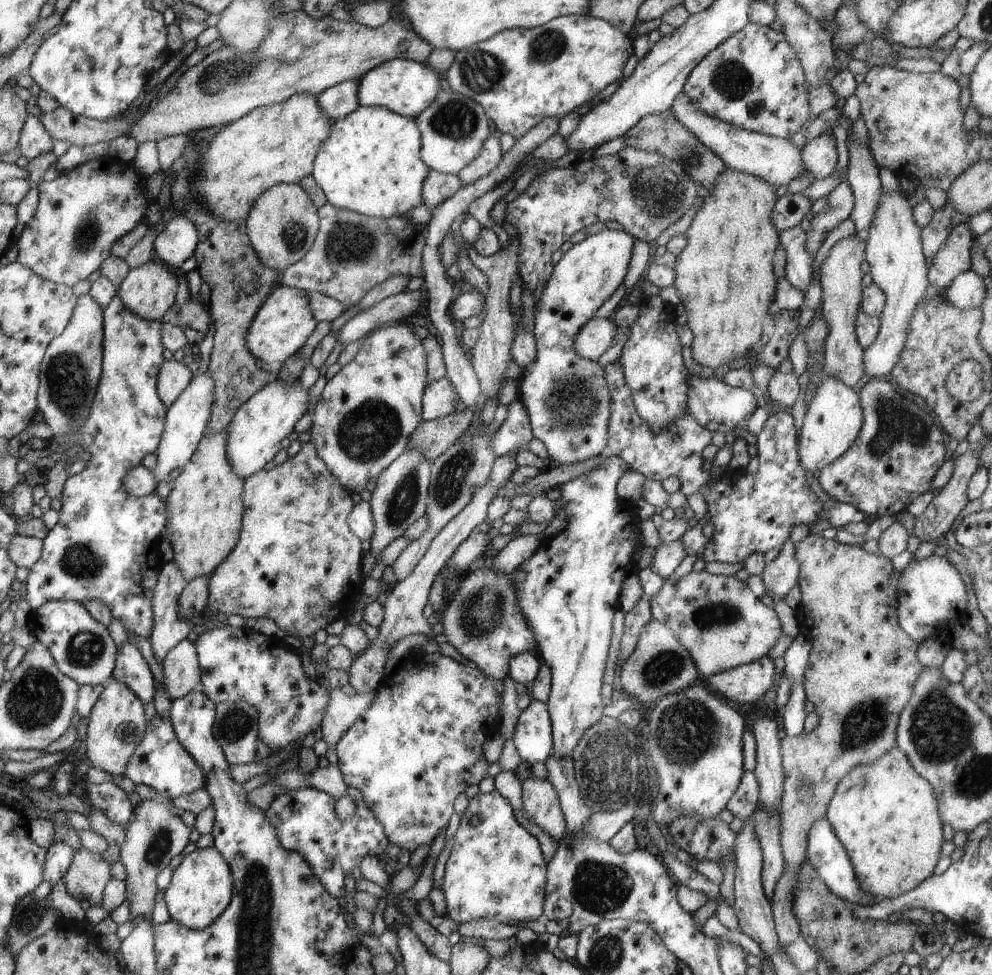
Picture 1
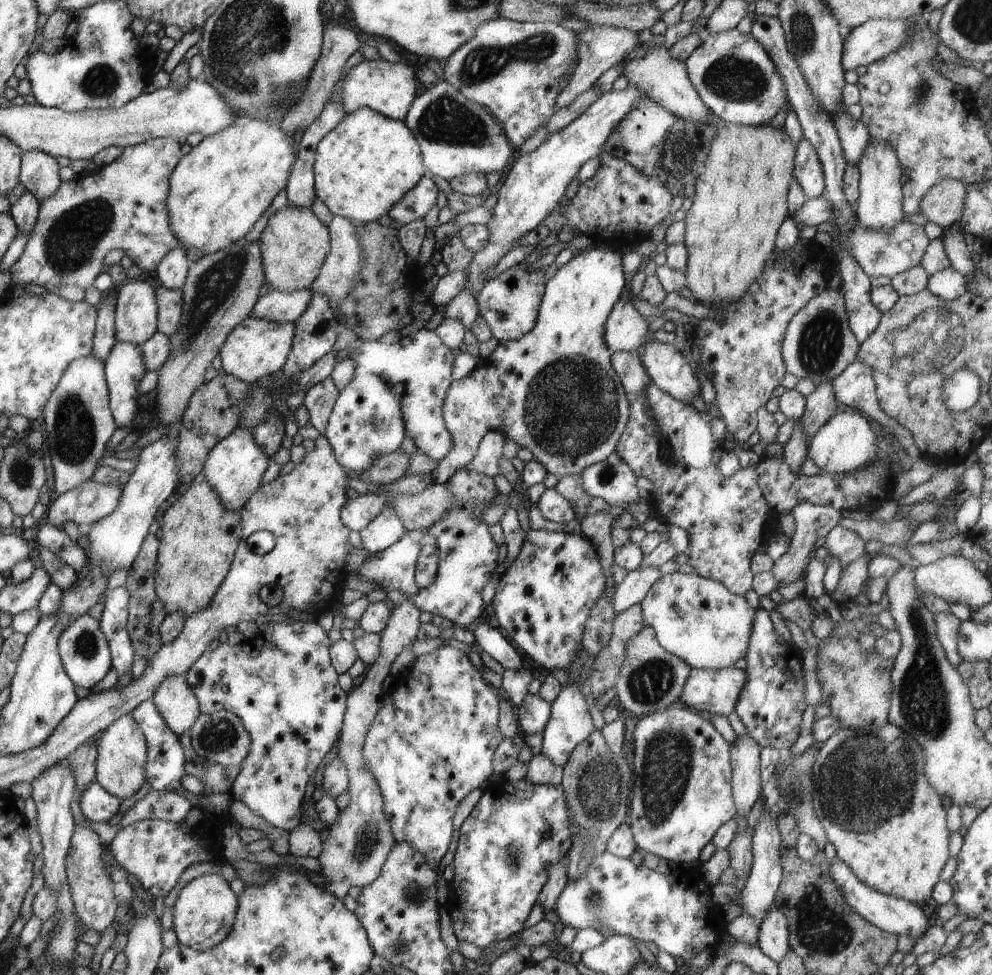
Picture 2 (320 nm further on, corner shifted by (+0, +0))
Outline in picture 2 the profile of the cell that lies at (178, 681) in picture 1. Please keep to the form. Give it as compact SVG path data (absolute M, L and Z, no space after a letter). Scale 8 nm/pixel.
M168 675L152 700L178 736L188 732L201 713L196 695L186 682L185 675Z

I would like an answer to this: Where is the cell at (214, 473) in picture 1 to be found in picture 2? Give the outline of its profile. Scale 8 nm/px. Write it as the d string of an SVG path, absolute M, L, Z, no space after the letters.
M208 480L200 482L197 486L192 485L181 495L178 501L166 510L160 524L162 539L159 540L155 566L155 591L164 605L167 616L179 612L188 617L208 608L216 591L227 578L241 541L241 514L240 511L226 508Z

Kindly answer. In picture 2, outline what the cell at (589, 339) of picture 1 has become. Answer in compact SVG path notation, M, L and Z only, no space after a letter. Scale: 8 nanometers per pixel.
M632 296L619 298L612 307L605 324L605 343L613 353L636 353L648 336L650 321L644 318L633 303Z

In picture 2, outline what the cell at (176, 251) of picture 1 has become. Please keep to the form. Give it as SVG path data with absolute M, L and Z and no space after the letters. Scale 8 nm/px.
M182 245L171 250L155 270L161 285L173 291L183 289L187 280L187 272L191 268L191 261L188 252Z

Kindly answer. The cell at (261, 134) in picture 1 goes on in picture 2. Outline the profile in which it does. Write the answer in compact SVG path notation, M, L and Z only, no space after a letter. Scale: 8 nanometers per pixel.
M250 119L248 122L232 124L223 131L204 137L197 146L192 147L192 150L190 150L188 154L182 156L178 166L175 167L175 170L172 171L171 174L172 196L168 196L167 198L167 208L172 208L172 228L176 228L176 238L178 238L179 244L185 248L186 252L194 250L194 252L198 252L198 254L211 255L220 250L227 249L246 237L248 232L254 227L254 223L266 212L268 206L272 204L272 200L276 198L280 190L287 186L291 168L294 166L295 160L297 159L294 155L294 148L292 148L292 143L294 142L293 138L294 137L292 137L290 133L284 132L282 126L278 123L268 123L260 119Z

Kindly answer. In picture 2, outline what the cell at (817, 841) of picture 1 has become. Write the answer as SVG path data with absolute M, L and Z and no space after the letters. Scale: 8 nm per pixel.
M838 858L831 862L829 873L833 876L836 886L843 892L845 901L866 921L887 933L894 933L898 936L909 934L918 940L933 924L919 905L896 898L881 892L875 888L866 886L858 880L852 869Z

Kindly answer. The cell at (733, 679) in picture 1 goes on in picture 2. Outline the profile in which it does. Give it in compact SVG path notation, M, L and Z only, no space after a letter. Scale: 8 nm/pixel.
M734 666L720 670L692 669L677 703L698 712L728 716L746 679L746 671Z

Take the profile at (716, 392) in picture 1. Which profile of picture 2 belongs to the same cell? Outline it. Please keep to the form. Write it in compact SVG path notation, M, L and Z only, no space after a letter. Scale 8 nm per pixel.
M650 340L639 357L653 383L676 400L691 404L692 397L701 391L690 364L674 345Z

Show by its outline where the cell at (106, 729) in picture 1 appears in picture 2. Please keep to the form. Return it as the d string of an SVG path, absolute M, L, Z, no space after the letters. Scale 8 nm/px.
M131 713L115 720L96 743L99 754L95 782L120 800L132 798L147 781L147 739Z

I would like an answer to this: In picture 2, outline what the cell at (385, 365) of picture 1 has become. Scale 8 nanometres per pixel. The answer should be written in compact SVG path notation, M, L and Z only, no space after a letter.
M368 373L356 375L344 390L339 391L323 436L327 437L339 463L348 472L362 472L372 466L374 459L390 455L408 444L398 396L382 377Z

